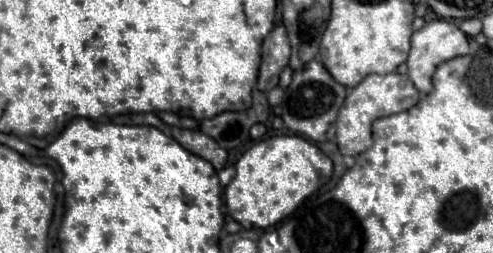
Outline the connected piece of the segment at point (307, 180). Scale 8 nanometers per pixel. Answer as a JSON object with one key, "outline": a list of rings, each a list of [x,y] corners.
{"outline":[[[281,134],[281,136],[273,136],[273,138],[267,138],[267,140],[261,140],[255,146],[251,146],[239,158],[239,162],[235,164],[237,174],[231,180],[231,184],[225,188],[225,206],[227,206],[227,212],[243,228],[253,228],[253,226],[255,228],[269,228],[269,226],[275,226],[277,222],[281,222],[283,218],[287,218],[307,196],[311,196],[319,188],[321,166],[323,166],[323,170],[325,170],[325,166],[329,166],[329,170],[331,170],[333,164],[331,164],[331,160],[327,160],[321,154],[321,150],[315,144],[311,144],[309,140],[305,140],[301,136]]]}

